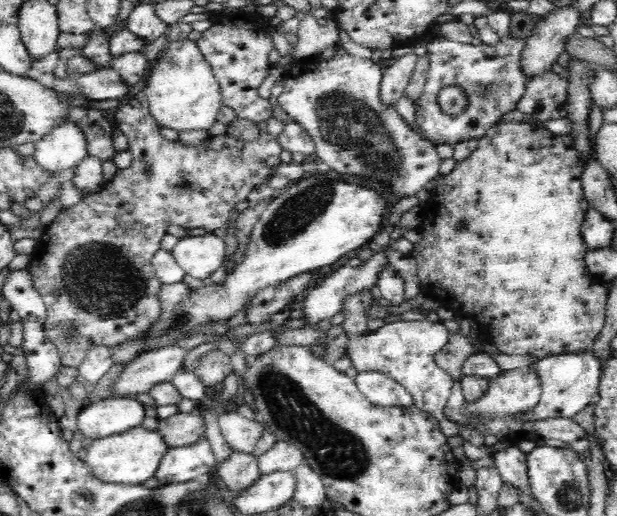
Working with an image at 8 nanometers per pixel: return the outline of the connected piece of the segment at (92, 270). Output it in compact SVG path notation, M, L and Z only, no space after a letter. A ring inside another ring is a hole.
M144 92L137 93L129 103L118 106L114 116L116 125L127 136L133 164L128 169L119 170L99 193L91 193L69 209L61 210L55 221L47 226L47 235L41 235L37 241L27 267L33 286L47 307L45 335L56 344L63 367L79 367L91 345L112 349L125 339L145 335L157 315L161 314L162 302L157 298L157 291L162 283L155 275L152 259L161 249L160 243L167 227L201 227L209 232L223 227L229 221L231 209L246 199L257 185L271 177L273 169L281 163L282 147L269 132L261 131L253 140L241 140L225 133L213 139L207 138L199 145L167 141L161 137L161 126L150 114Z

